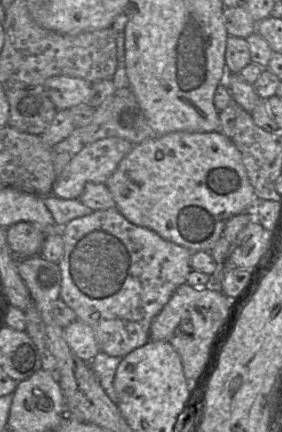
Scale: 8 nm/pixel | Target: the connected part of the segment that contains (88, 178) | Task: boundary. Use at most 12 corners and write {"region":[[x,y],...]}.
{"region":[[118,137],[85,146],[51,195],[78,199],[105,184],[134,144]]}

